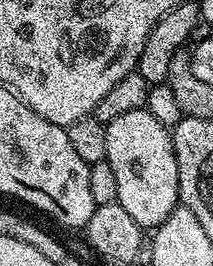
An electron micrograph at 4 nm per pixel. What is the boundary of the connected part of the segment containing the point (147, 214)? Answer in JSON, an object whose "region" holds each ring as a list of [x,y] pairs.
{"region":[[[145,108],[120,114],[106,125],[108,150],[106,161],[116,173],[118,187],[117,203],[136,218],[143,230],[153,230],[165,222],[179,207],[178,167],[174,153],[174,137],[171,129],[165,128]]]}

